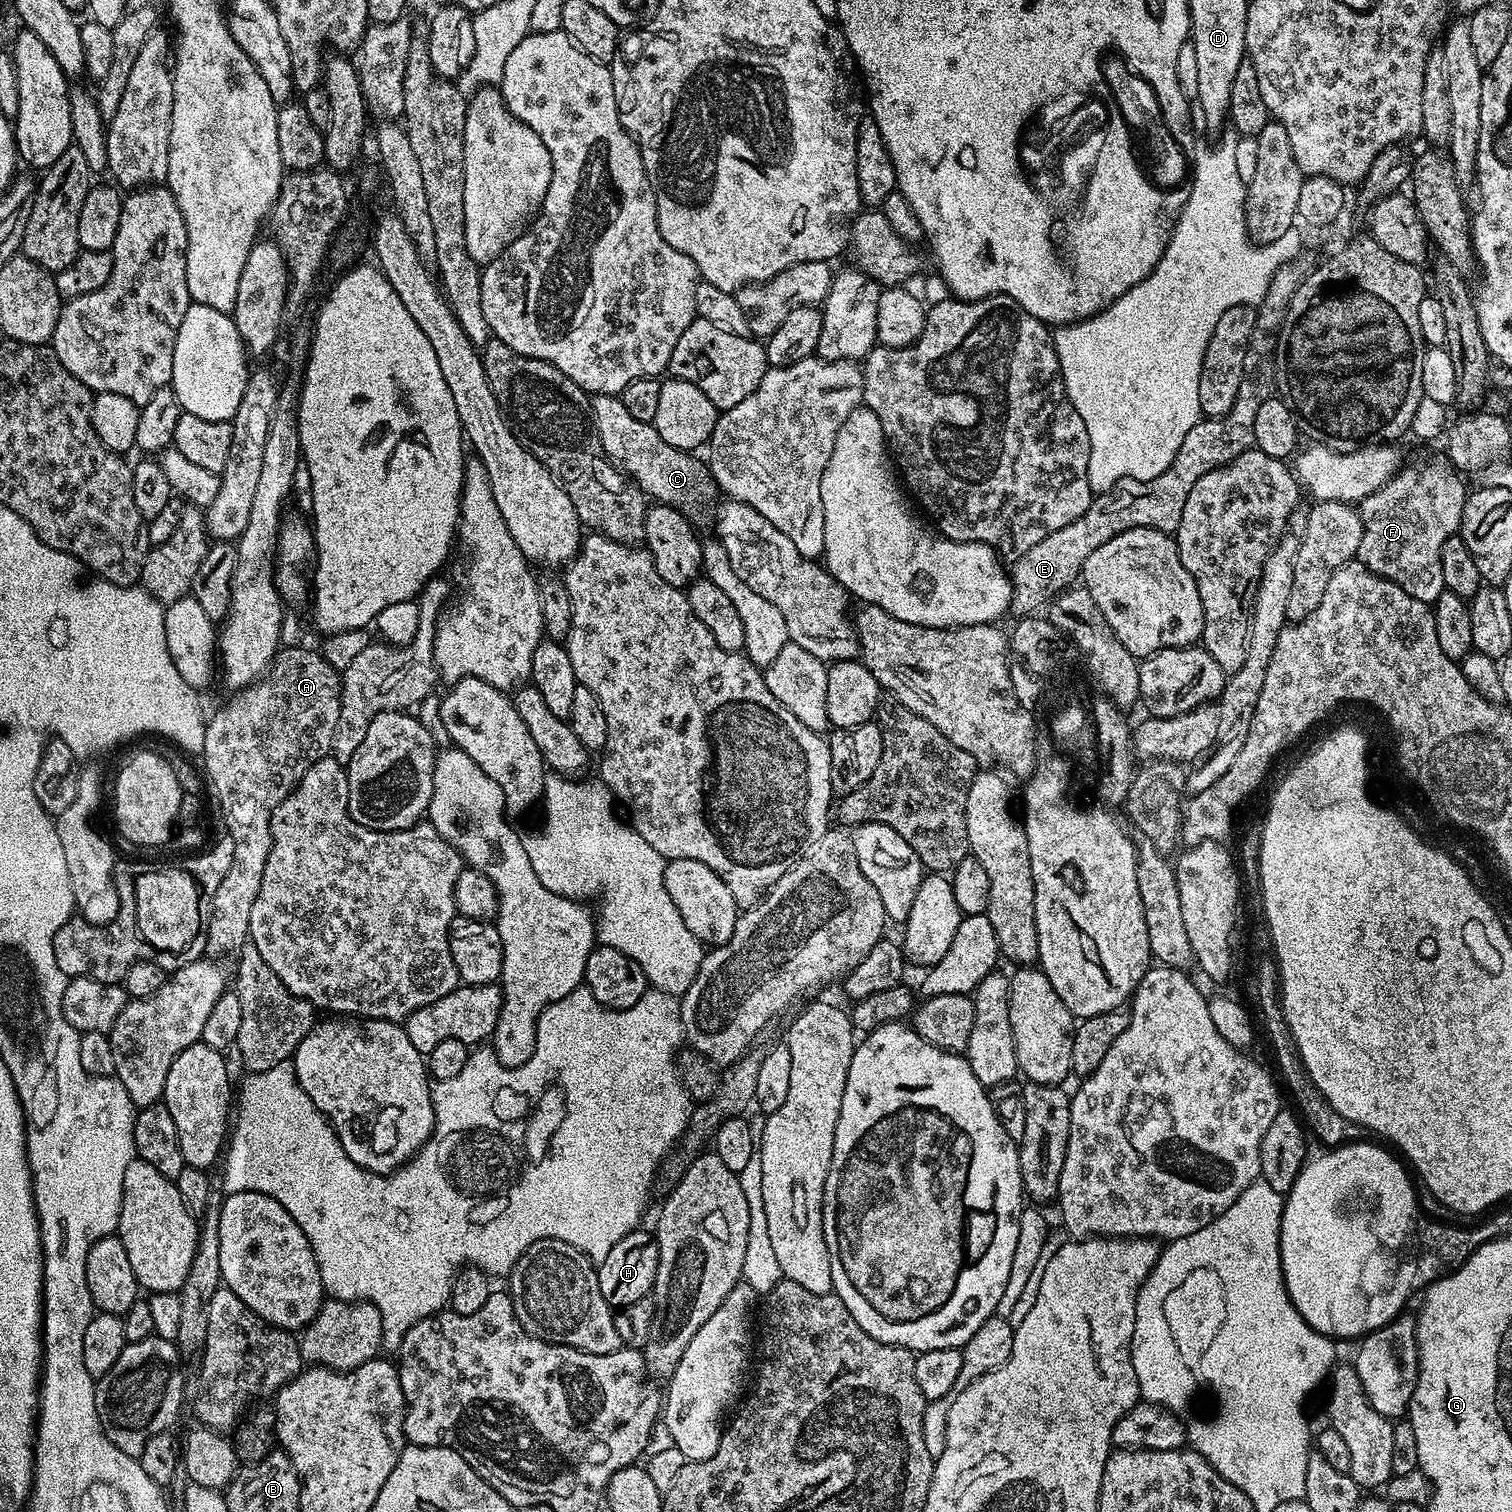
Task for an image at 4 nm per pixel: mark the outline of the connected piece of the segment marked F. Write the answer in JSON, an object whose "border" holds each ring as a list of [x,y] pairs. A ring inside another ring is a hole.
{"border":[[[1441,460],[1416,464],[1413,468],[1401,467],[1390,482],[1386,482],[1358,504],[1364,527],[1362,542],[1356,551],[1359,563],[1365,564],[1374,574],[1402,586],[1406,594],[1429,606],[1435,605],[1436,599],[1446,591],[1442,578],[1442,542],[1459,533],[1466,499],[1464,484],[1459,480],[1461,477],[1457,469],[1453,468],[1451,463]]]}

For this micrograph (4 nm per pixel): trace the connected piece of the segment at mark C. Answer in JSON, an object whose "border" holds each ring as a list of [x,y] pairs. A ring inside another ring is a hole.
{"border":[[[592,396],[590,400],[592,423],[602,442],[602,450],[609,460],[627,474],[645,497],[653,501],[677,508],[689,518],[697,518],[704,512],[704,507],[718,496],[718,489],[708,465],[703,459],[695,460],[692,452],[683,452],[681,448],[662,442],[656,425],[638,422],[622,406],[619,396]]]}

